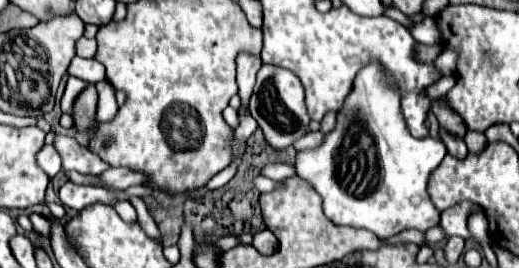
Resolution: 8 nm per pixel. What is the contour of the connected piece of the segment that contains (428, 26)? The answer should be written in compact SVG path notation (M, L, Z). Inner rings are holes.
M426 17L424 21L420 23L412 23L412 27L408 27L412 37L418 41L418 43L424 43L424 45L436 45L438 39L440 39L440 31L434 23L432 17Z

